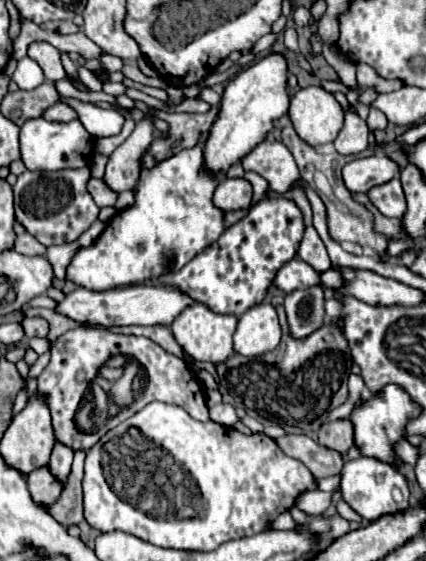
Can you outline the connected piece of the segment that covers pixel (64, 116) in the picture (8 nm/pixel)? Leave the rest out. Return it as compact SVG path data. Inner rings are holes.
M58 102L58 104L50 106L50 108L44 112L42 118L54 120L54 122L70 122L70 120L78 120L78 114L76 114L76 110L74 110L72 106L68 106L68 104L64 104L64 102Z

